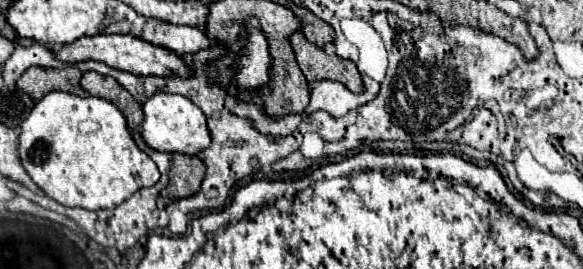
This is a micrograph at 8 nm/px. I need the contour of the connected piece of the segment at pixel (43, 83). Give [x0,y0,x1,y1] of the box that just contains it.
[16,66,86,102]

